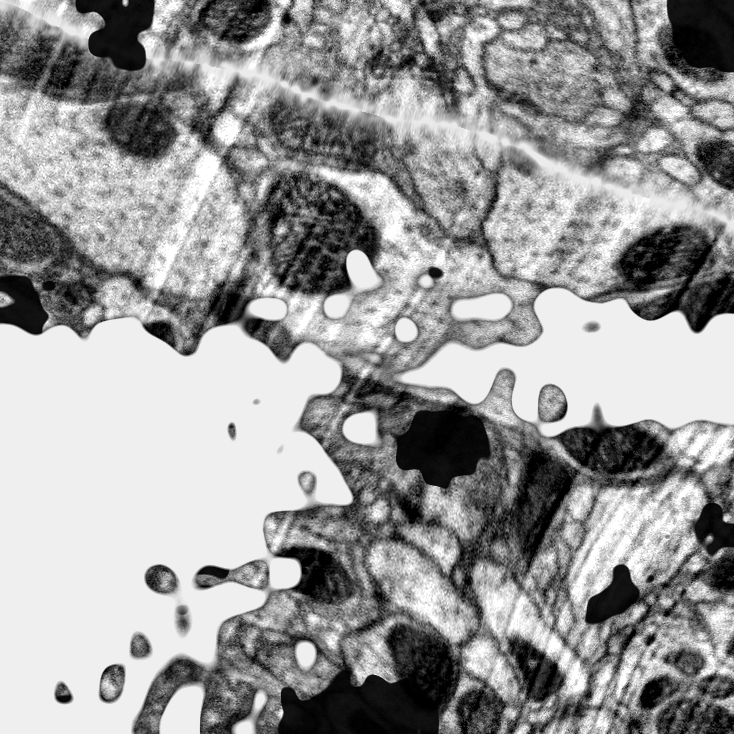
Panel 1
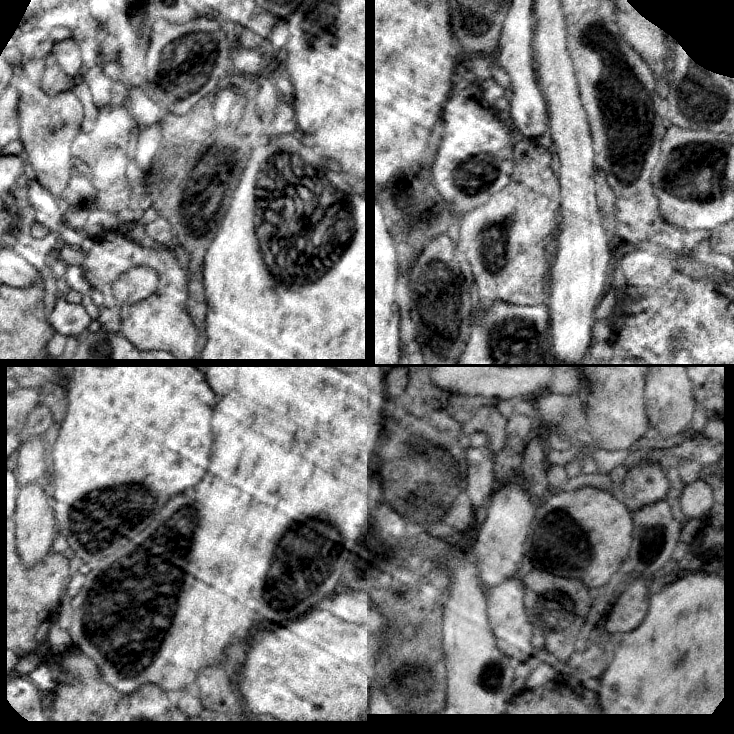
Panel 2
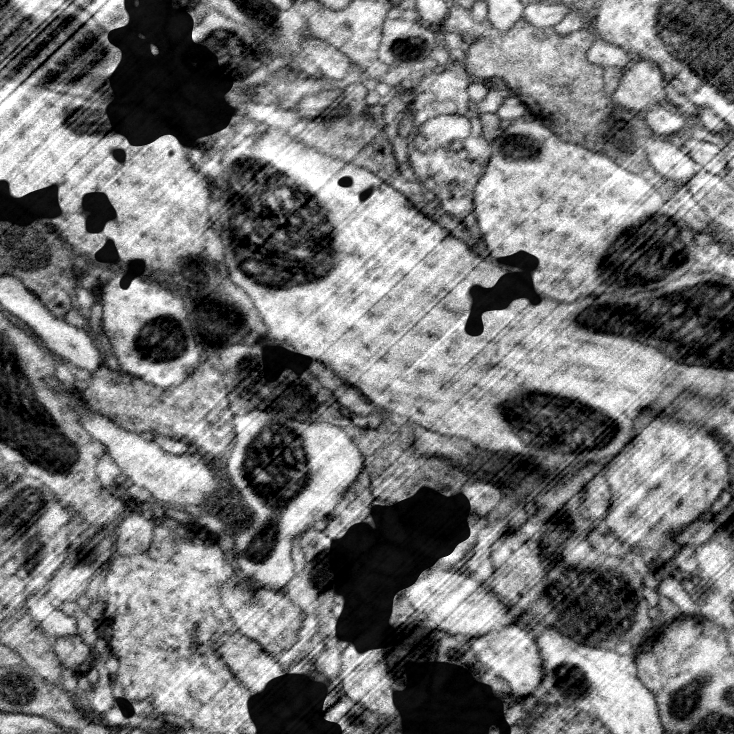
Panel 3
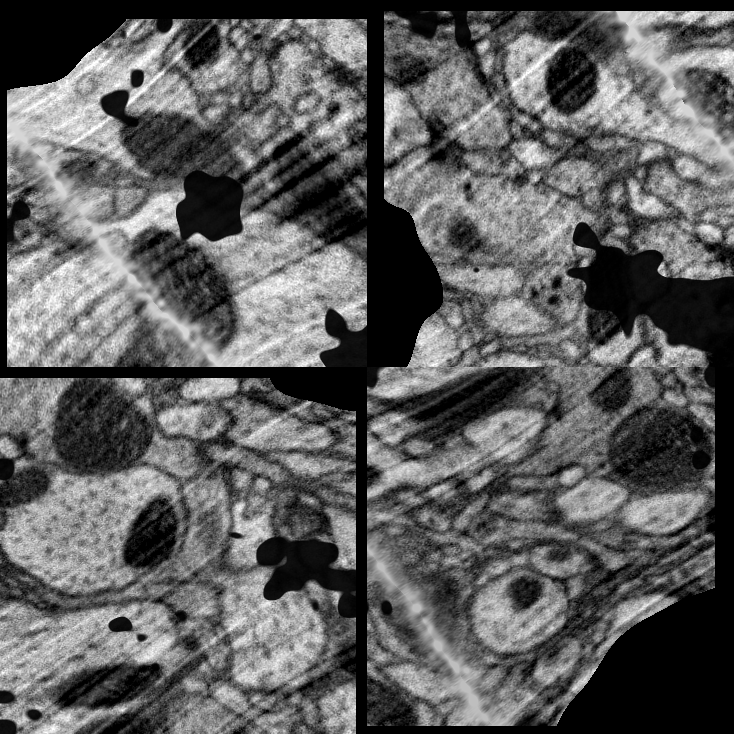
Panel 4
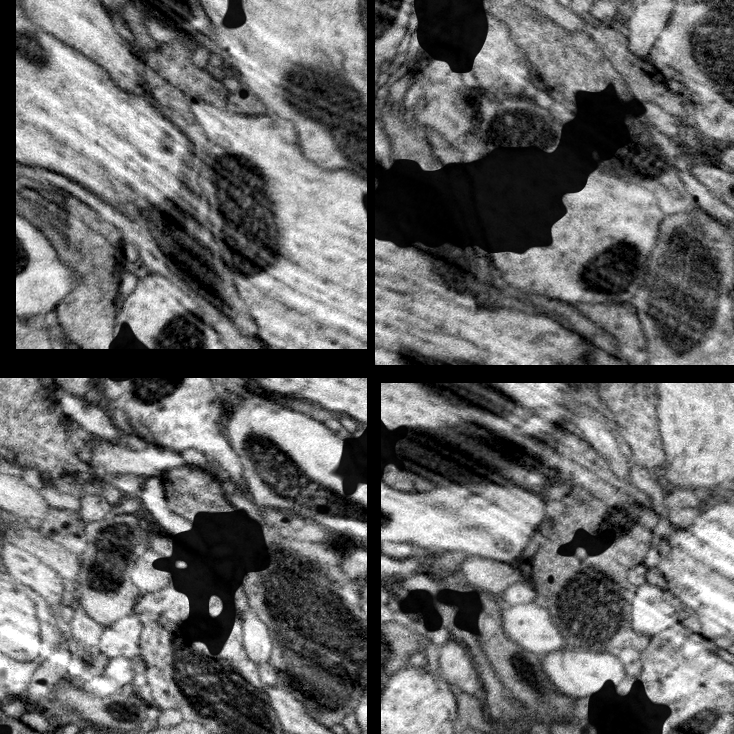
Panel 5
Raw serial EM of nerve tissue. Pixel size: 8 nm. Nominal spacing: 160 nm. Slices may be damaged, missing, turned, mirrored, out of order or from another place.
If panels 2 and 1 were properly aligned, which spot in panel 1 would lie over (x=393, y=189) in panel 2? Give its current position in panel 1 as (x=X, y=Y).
(x=219, y=281)

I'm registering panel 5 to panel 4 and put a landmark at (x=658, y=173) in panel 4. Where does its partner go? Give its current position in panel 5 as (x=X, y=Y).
(x=191, y=492)

